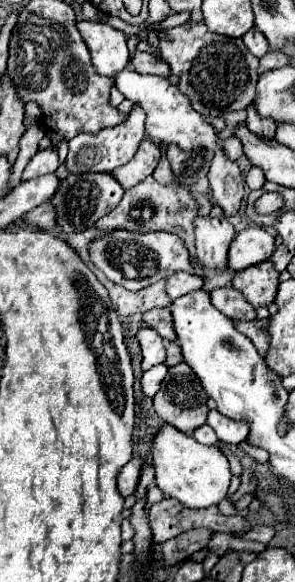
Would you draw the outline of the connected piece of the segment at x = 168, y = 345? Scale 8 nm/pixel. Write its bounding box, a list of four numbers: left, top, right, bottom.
[163,341,181,367]

